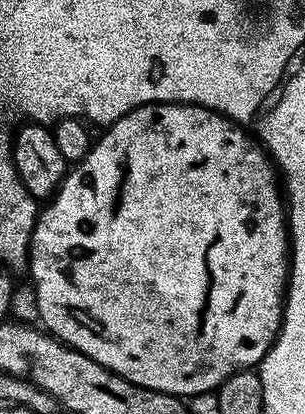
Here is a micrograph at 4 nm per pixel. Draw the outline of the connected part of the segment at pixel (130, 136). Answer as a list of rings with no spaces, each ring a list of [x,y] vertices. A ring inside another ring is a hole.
[[[147,103],[144,107],[133,109],[125,113],[117,122],[110,124],[103,136],[96,138],[91,144],[91,152],[79,163],[68,170],[67,176],[53,198],[40,210],[35,228],[31,234],[31,249],[29,252],[29,268],[31,279],[35,282],[35,303],[39,306],[38,322],[61,343],[66,343],[74,351],[80,351],[85,357],[97,361],[105,369],[125,377],[125,381],[133,381],[133,385],[141,385],[145,389],[153,389],[161,393],[169,393],[180,397],[199,395],[202,391],[214,392],[231,375],[238,371],[254,368],[265,357],[265,353],[275,344],[275,337],[279,333],[279,324],[283,322],[283,309],[285,306],[285,292],[287,290],[287,276],[289,274],[289,228],[285,214],[285,199],[281,194],[281,183],[277,178],[276,168],[273,166],[271,156],[263,150],[262,146],[240,124],[233,123],[220,115],[218,111],[210,111],[207,107],[199,107],[196,103]]]

